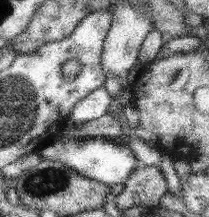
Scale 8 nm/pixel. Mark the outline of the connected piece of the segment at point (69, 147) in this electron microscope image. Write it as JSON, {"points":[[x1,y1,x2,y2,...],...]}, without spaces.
{"points":[[104,139,55,140,53,143,37,150,36,153,40,154,41,160,58,161,74,170,75,173,94,179,94,181,109,187,114,184,122,184,137,164,132,152,121,146,119,141]]}

